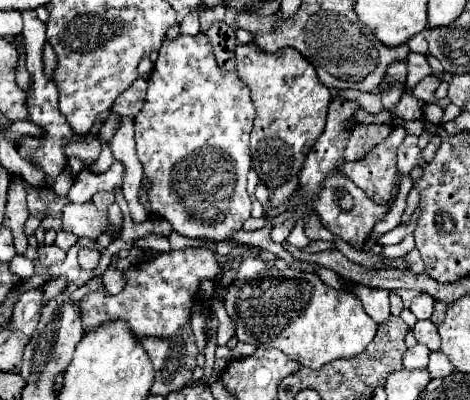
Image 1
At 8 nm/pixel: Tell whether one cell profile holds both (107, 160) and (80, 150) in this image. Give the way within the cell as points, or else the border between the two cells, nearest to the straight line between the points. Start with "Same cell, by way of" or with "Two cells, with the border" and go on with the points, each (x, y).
Two cells, with the border (91, 171), (91, 166), (93, 166), (93, 164), (97, 161), (97, 158), (99, 158), (99, 156), (101, 155), (102, 142)

